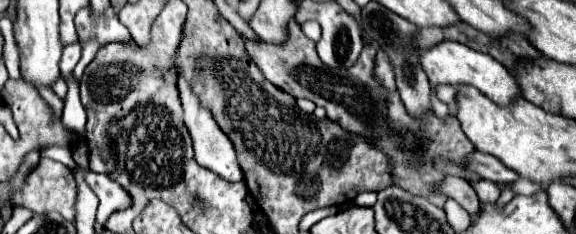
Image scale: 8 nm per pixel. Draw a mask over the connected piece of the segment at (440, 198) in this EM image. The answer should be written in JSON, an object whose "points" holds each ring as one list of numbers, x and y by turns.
{"points":[[294,19,288,23,288,37,284,43,274,45,274,43,266,43,262,39,256,41,256,39,244,37,244,45,246,45,250,59,258,65,262,75,272,85,280,87,282,91,290,93,292,97,304,97,304,99,314,101,316,105,322,105,326,109,330,121,336,121,346,131,360,133,360,135,368,137,372,143,376,143,380,149,384,149,388,153,388,157,392,159,394,183,398,187,402,187,410,193,422,195,422,197,430,199,432,203,436,203,438,207,444,205,446,195,432,191,432,185,444,179,444,173,438,173,434,169,432,159,438,155,444,155,446,159,462,165,462,159,474,151,474,145,462,133,460,123,456,121,454,115,450,115,446,121,432,115,426,121,426,125,412,119,406,113,406,109,400,101,400,95,388,93,380,83,376,83,372,79,374,57,376,57,374,47,366,47,364,53,360,55,358,63,352,65,348,71,346,69,330,69,320,61,320,57,316,55,314,41,310,41,302,33,300,25]]}

